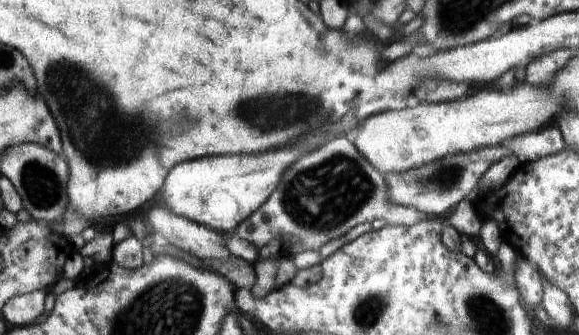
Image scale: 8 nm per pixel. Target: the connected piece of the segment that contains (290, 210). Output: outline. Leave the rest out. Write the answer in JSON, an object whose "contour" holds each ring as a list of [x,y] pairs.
{"contour":[[[342,135],[324,142],[313,151],[308,151],[293,163],[282,175],[280,185],[273,191],[272,197],[254,215],[250,215],[241,223],[235,235],[255,245],[257,251],[277,236],[283,244],[281,254],[292,259],[304,251],[318,251],[332,237],[342,237],[359,223],[380,220],[384,225],[408,227],[428,218],[424,211],[418,211],[416,207],[394,203],[390,199],[389,185],[381,172],[361,154],[360,149],[352,142],[351,136]]]}

